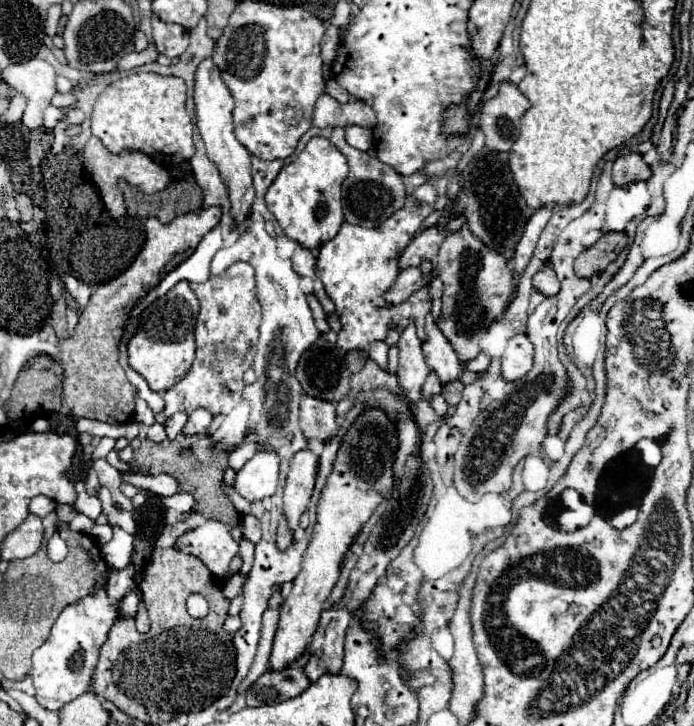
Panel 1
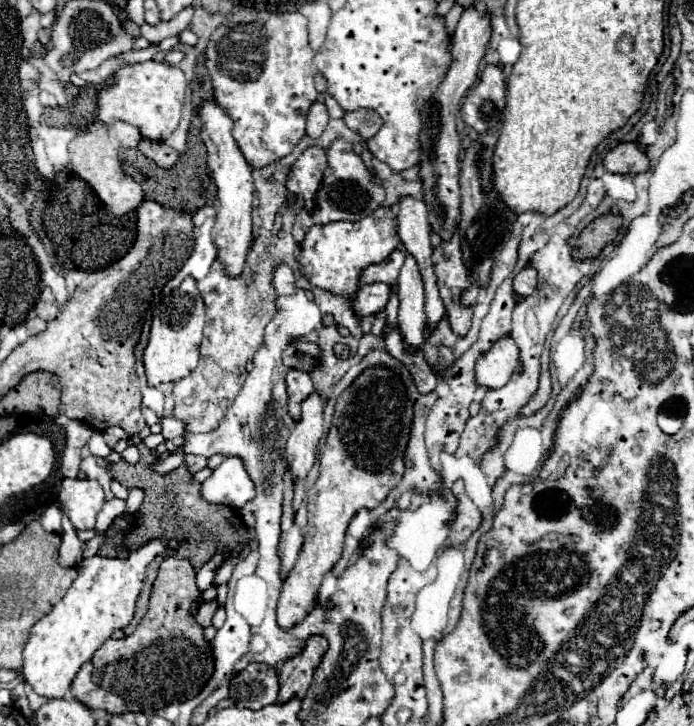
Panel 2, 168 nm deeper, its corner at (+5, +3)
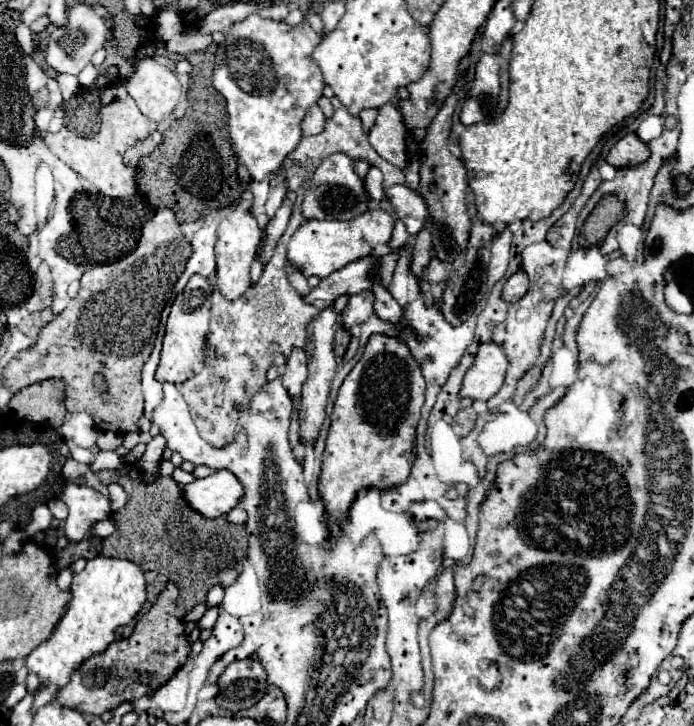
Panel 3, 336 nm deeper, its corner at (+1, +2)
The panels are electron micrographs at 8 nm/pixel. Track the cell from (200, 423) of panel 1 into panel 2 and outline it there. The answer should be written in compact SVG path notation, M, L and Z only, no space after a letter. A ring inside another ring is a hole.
M162 417L162 423L160 425L162 425L164 439L176 439L176 437L182 437L186 433L184 421L174 419L174 417Z

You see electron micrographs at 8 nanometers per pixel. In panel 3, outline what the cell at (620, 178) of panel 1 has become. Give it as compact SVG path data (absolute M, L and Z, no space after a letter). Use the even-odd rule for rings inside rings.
M626 134L610 148L606 162L612 164L614 168L626 168L626 166L638 166L646 162L648 156L650 156L650 150L638 136Z

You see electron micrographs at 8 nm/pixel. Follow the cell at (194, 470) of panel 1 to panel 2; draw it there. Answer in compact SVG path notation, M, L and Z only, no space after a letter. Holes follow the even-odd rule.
M144 443L138 445L138 451L140 451L140 461L136 465L130 465L126 461L120 461L118 465L110 465L110 471L114 475L116 481L120 481L124 487L140 487L144 489L146 497L144 497L144 503L140 505L140 517L138 517L138 527L126 537L124 541L124 549L128 547L134 547L134 545L144 545L148 539L154 539L154 537L176 537L180 539L180 547L176 551L166 551L162 553L160 557L154 559L154 563L148 567L146 571L146 579L144 579L144 587L140 591L140 599L136 601L136 615L132 619L132 623L124 629L126 635L130 635L136 625L140 623L142 619L142 613L148 611L148 595L150 595L150 587L152 587L152 581L156 577L156 571L158 571L158 565L164 557L172 555L172 557L182 557L182 559L190 559L194 569L198 571L212 555L214 551L218 549L226 549L226 551L232 551L236 547L244 547L248 545L250 541L250 533L246 529L246 525L240 521L240 515L236 513L236 509L232 507L226 507L226 505L212 505L208 501L204 501L204 497L200 495L200 483L194 481L194 475L186 469L186 465L180 465L178 469L166 473L166 475L160 475L156 473L152 467L156 463L156 455L144 447Z

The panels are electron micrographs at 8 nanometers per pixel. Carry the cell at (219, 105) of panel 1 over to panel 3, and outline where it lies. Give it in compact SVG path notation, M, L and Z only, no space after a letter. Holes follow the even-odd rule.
M250 192L242 194L242 202L236 206L236 210L220 224L218 228L218 242L216 242L216 288L226 300L240 298L248 286L250 286L250 264L256 256L256 246L260 242L262 230L258 228L254 216L250 214Z

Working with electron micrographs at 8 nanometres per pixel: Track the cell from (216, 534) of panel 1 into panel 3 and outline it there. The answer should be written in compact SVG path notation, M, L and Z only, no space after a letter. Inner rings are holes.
M94 558L86 562L86 568L72 578L72 602L66 616L58 622L54 634L30 652L26 666L38 674L42 684L62 688L70 680L70 674L90 656L102 654L116 638L114 630L128 624L140 612L146 600L146 580L140 568L130 560L118 558Z

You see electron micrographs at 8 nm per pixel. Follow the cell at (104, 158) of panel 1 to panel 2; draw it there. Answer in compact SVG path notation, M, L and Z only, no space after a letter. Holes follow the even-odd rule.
M100 121L98 123L92 123L88 125L72 143L70 143L70 163L72 163L72 169L78 177L82 177L100 199L101 203L104 203L106 209L112 213L112 215L124 215L128 211L134 211L142 201L142 189L140 185L130 179L128 175L122 173L122 167L120 167L120 157L118 157L118 151L120 149L126 149L126 147L138 147L142 135L136 127L128 125L128 123L122 123L118 121L116 125L112 127L104 127Z

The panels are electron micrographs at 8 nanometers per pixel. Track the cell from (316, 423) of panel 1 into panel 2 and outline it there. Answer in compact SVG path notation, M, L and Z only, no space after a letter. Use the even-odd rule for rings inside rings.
M290 369L288 375L286 375L286 387L288 387L288 413L292 415L292 419L300 419L300 403L304 399L308 399L308 395L312 395L316 389L314 389L314 383L310 379L308 373L302 373L302 371L296 371L296 369Z

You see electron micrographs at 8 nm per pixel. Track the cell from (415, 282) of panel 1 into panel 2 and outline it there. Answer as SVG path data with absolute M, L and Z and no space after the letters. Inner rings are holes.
M370 283L368 287L358 289L358 299L354 301L352 309L358 317L376 315L386 309L386 303L390 301L392 293L394 293L394 287L388 283Z

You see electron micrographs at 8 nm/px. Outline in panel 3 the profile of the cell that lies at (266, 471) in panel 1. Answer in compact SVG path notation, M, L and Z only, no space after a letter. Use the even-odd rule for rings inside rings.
M228 470L214 472L208 478L194 480L182 486L182 496L188 506L206 518L218 518L226 514L240 502L242 494L242 484Z

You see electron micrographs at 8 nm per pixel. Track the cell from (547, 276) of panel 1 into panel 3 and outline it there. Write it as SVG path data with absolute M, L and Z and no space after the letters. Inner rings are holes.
M518 270L516 274L512 274L508 280L506 280L506 286L504 286L504 300L506 302L518 302L524 294L528 292L528 276L524 270Z

